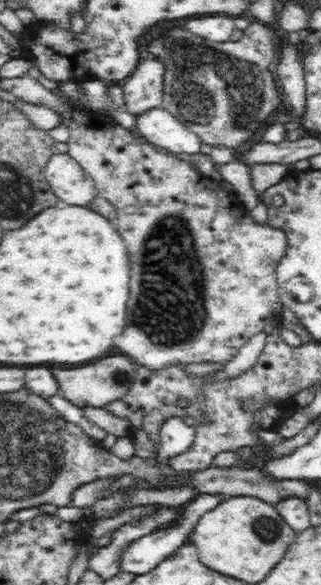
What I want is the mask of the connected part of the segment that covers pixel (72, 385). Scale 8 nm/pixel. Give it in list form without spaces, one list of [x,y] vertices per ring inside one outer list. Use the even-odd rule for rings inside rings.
[[[110,356],[110,358],[98,358],[98,362],[86,362],[82,368],[54,368],[54,376],[60,384],[60,395],[66,400],[72,401],[79,407],[100,408],[106,407],[111,402],[121,399],[134,385],[136,365],[126,356]]]

